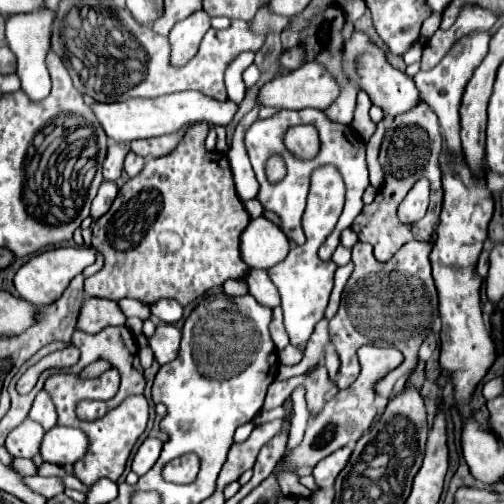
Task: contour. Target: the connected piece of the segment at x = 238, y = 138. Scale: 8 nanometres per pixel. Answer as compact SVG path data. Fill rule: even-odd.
M260 103L254 105L254 109L240 121L240 125L236 127L236 133L234 133L234 139L232 139L232 147L228 149L228 159L230 159L230 165L232 165L232 173L234 173L234 183L236 183L236 191L238 191L238 197L242 201L246 199L254 199L260 185L256 181L256 175L252 171L252 165L250 165L250 159L244 151L244 143L242 143L242 131L244 127L248 127L248 123L254 123L258 119L258 111L260 111Z

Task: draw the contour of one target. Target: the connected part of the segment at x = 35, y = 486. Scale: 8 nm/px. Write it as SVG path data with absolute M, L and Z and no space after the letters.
M34 475L34 477L22 477L22 481L38 495L46 497L46 499L52 499L56 497L58 493L64 491L64 485L58 477L40 477L40 475Z

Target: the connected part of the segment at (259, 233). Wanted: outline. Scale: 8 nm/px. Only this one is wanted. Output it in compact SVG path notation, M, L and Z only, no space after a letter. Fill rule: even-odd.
M266 217L252 219L242 233L240 253L250 269L268 269L288 255L288 239Z

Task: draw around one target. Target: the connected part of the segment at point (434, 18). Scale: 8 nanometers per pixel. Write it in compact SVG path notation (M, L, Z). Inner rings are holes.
M432 13L424 23L422 23L422 31L420 31L420 43L426 43L434 31L440 27L440 21L442 21L442 13Z

